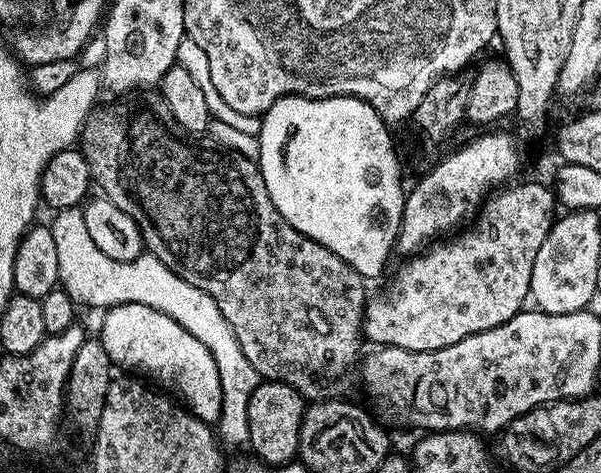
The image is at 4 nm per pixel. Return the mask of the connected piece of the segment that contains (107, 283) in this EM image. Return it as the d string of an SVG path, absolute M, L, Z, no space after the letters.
M81 209L60 210L53 215L54 222L49 223L53 238L56 239L56 253L60 272L58 281L61 289L72 296L79 307L102 306L109 308L127 301L130 294L131 263L112 260L112 256L104 256L100 248L96 248L92 236L88 236L88 224L84 224Z

